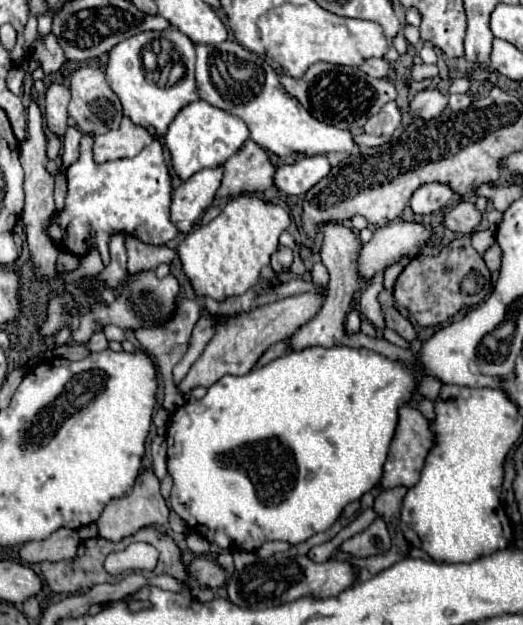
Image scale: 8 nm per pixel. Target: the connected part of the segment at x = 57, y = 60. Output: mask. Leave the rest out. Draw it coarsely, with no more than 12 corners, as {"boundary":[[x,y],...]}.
{"boundary":[[54,34],[34,42],[32,58],[46,74],[66,62]]}

